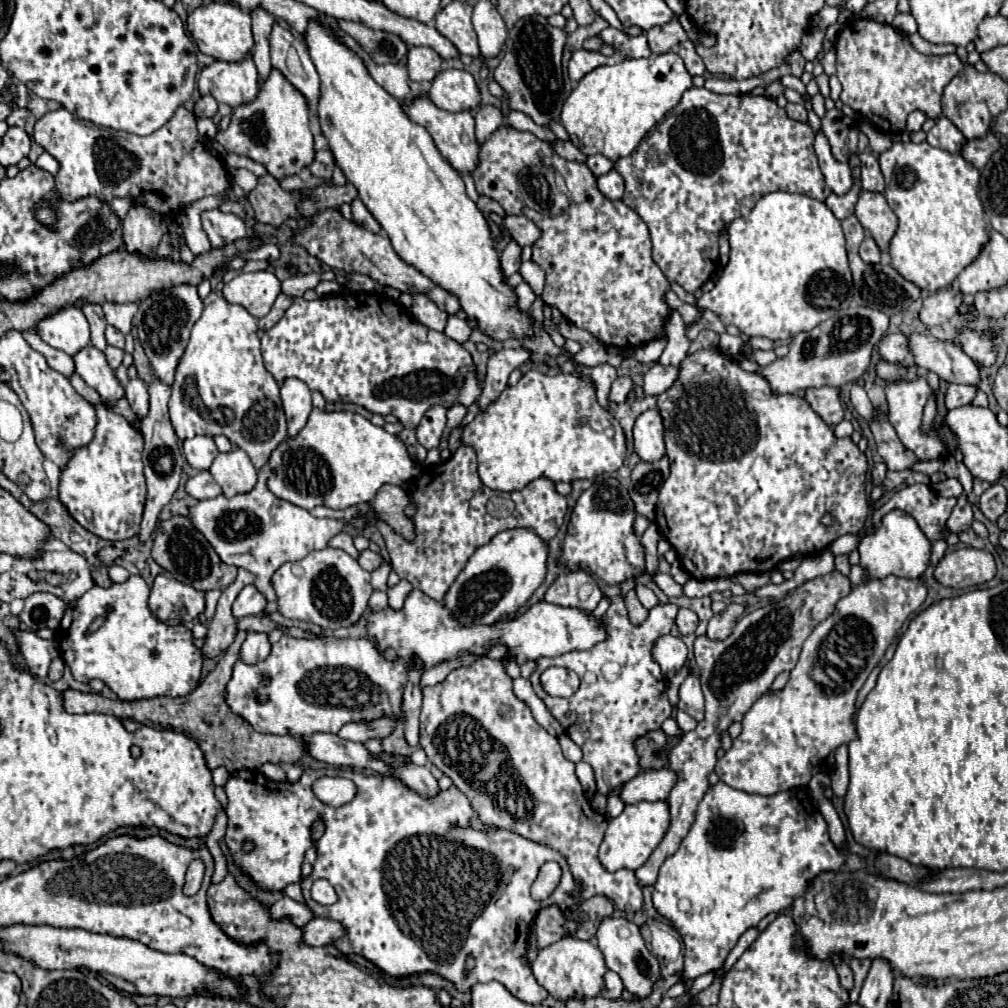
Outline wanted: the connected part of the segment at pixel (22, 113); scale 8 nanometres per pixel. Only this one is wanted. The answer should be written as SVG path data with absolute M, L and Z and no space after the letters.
M16 107L16 109L12 111L12 115L6 119L6 123L8 123L8 125L16 125L16 127L24 127L28 115L30 115L28 109L20 109L20 107Z

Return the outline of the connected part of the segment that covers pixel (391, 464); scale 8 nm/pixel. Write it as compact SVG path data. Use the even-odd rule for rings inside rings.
M314 407L308 423L304 425L304 429L300 429L300 433L296 437L286 437L268 457L268 465L270 465L270 479L266 481L268 489L292 503L298 505L302 509L314 509L318 505L324 507L332 507L332 509L346 509L350 505L362 505L374 499L376 491L384 485L384 483L392 483L392 485L410 485L412 477L416 477L420 473L418 467L412 465L412 459L408 457L406 445L398 435L390 435L386 433L382 427L372 425L366 417L352 413L352 411L324 411Z

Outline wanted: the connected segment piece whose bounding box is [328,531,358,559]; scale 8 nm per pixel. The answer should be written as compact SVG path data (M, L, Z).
M338 533L336 537L332 537L330 539L330 543L328 543L330 547L336 547L336 549L344 549L348 555L352 555L354 559L358 557L358 551L356 551L356 547L354 547L354 543L352 543L352 535L348 535L348 533Z

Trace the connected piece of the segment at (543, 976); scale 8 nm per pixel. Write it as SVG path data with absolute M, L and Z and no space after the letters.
M564 937L554 945L544 947L536 961L532 963L532 973L536 981L556 999L566 1001L570 997L596 997L604 989L604 973L608 967L604 965L604 957L600 949L592 941L582 941L576 937Z

